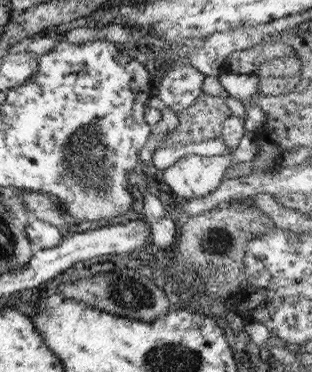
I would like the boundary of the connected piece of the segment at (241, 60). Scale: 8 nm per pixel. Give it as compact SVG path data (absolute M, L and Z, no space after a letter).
M265 42L263 46L255 45L254 47L232 52L227 58L227 68L229 73L251 74L255 72L265 60L279 58L285 54L291 54L293 48L287 46L285 42Z

